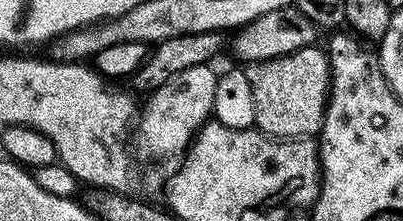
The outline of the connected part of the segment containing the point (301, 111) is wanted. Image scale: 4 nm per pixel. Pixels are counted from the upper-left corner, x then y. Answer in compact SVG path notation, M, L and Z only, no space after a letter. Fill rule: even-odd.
M320 46L304 47L295 53L275 57L271 61L259 61L244 68L247 81L251 81L251 93L255 96L255 113L252 122L256 130L264 131L274 139L308 139L321 134L325 106L329 100L329 56Z

